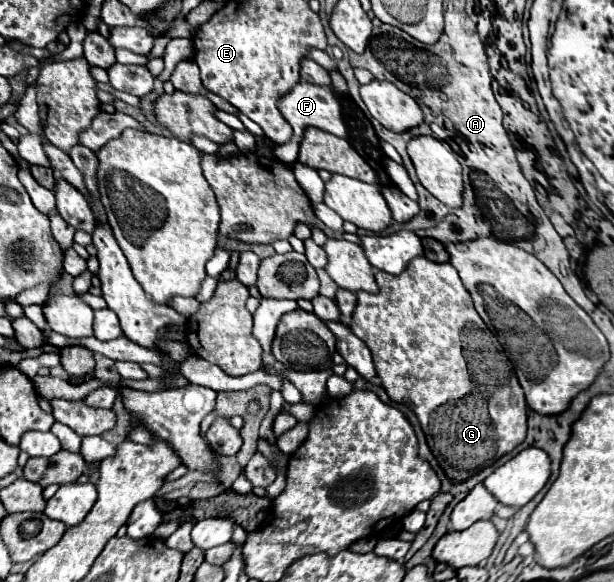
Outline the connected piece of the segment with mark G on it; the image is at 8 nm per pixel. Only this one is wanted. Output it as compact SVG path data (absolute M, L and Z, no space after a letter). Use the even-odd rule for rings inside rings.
M416 257L400 275L378 271L376 283L380 293L358 293L350 331L368 345L370 353L374 353L374 365L388 397L408 405L416 413L428 447L450 483L464 483L474 477L470 473L478 473L492 465L488 461L500 459L500 453L504 457L526 439L528 407L514 367L508 357L504 357L504 349L494 333L490 333L476 313L470 293L450 263L434 263L426 257Z

